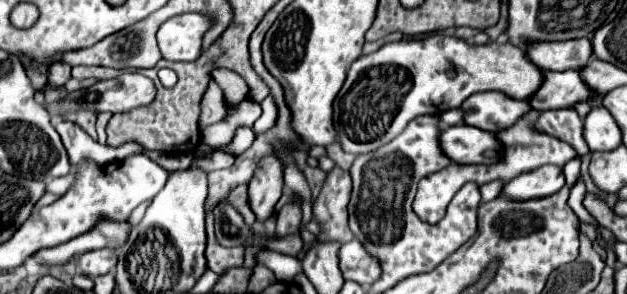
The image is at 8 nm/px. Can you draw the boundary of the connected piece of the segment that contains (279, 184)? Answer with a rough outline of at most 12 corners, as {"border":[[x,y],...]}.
{"border":[[265,156],[249,182],[257,222],[269,220],[283,194],[281,162]]}

